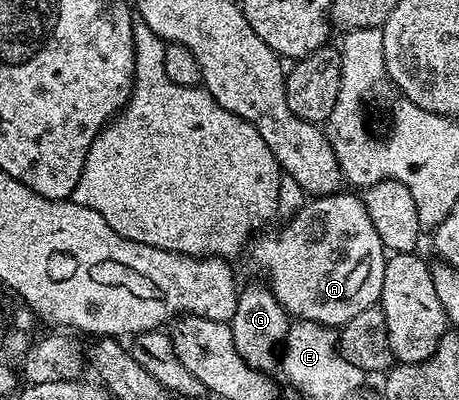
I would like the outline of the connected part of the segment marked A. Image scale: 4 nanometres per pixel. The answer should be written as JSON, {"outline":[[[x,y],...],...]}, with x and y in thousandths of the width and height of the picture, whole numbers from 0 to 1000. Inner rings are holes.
{"outline":[[[752,485],[675,495],[627,548],[614,578],[580,575],[549,600],[553,663],[586,695],[586,725],[641,800],[741,823],[749,808],[765,803],[765,793],[773,793],[773,783],[791,783],[791,773],[828,750],[843,630],[826,583],[817,583],[817,563],[808,563],[808,543],[800,543],[793,505],[780,490],[776,498]]]}

